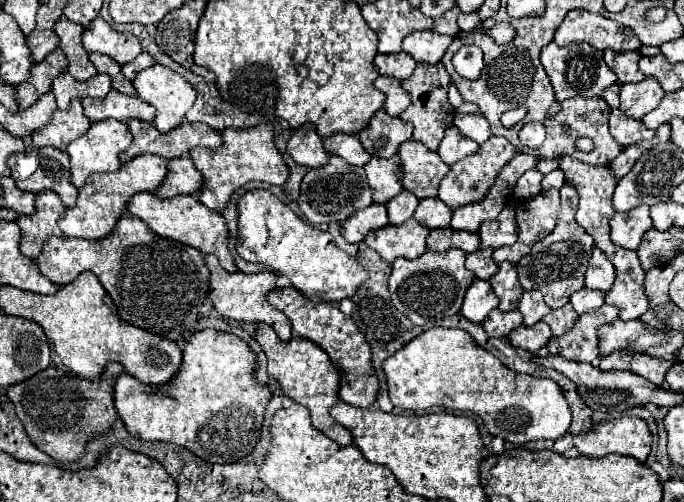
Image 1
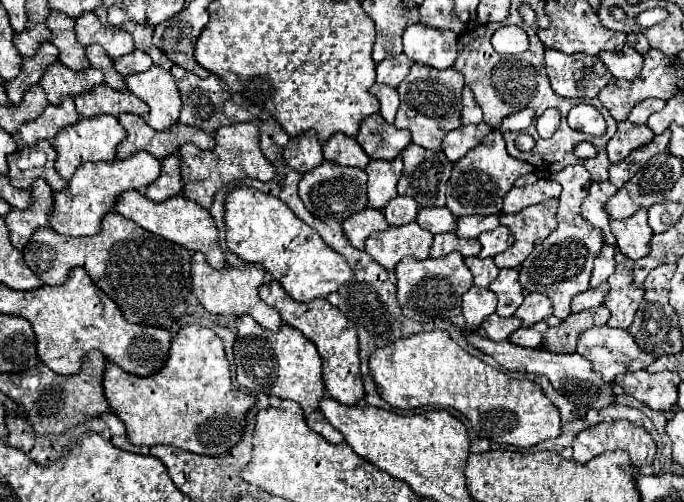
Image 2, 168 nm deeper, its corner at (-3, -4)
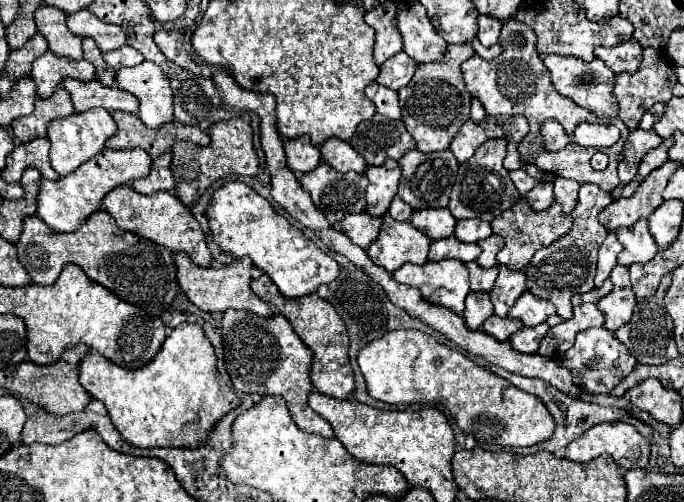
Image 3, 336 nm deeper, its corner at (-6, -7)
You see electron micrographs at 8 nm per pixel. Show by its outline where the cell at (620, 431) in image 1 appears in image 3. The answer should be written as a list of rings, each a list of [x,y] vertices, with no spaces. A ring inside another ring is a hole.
[[[608,421],[608,423],[594,425],[584,435],[580,435],[572,443],[568,443],[566,459],[576,461],[576,463],[588,463],[588,461],[606,453],[606,455],[612,455],[612,459],[624,471],[628,471],[628,469],[646,469],[648,457],[650,457],[650,447],[652,447],[650,441],[644,435],[640,435],[634,425],[628,425],[624,421]]]

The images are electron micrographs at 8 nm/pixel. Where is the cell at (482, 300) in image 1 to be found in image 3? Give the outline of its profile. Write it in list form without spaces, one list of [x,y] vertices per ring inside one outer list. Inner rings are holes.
[[[470,291],[466,297],[466,309],[464,309],[466,325],[470,329],[480,329],[490,315],[494,315],[494,307],[488,293]]]

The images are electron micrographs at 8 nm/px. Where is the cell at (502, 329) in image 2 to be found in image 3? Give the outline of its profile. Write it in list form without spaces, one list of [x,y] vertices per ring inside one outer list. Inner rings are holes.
[[[492,315],[488,321],[484,321],[484,327],[482,327],[490,337],[498,339],[498,341],[506,341],[512,333],[516,333],[518,329],[522,329],[520,321],[516,319],[502,319],[498,315]]]

